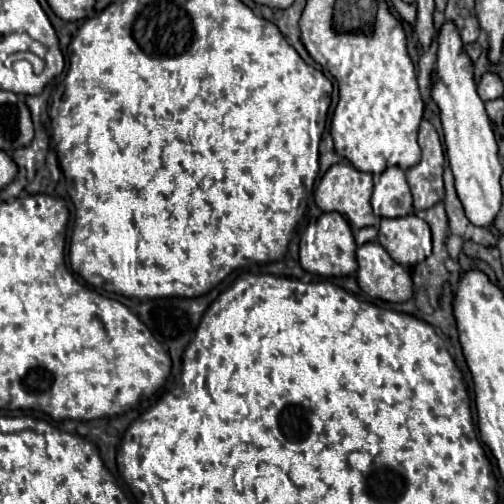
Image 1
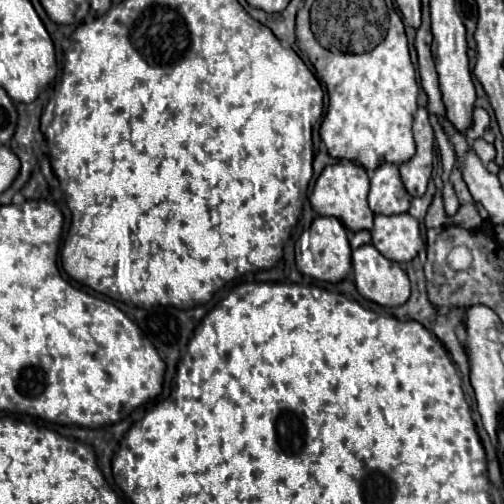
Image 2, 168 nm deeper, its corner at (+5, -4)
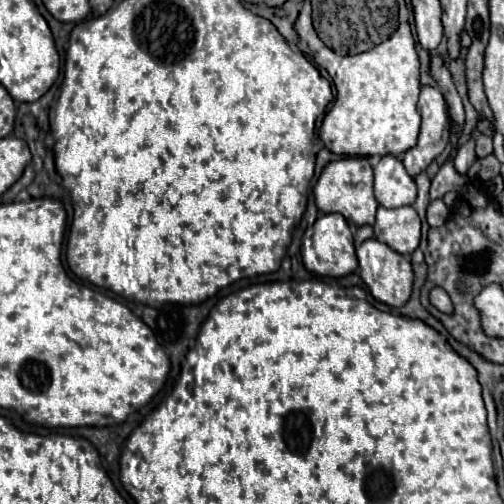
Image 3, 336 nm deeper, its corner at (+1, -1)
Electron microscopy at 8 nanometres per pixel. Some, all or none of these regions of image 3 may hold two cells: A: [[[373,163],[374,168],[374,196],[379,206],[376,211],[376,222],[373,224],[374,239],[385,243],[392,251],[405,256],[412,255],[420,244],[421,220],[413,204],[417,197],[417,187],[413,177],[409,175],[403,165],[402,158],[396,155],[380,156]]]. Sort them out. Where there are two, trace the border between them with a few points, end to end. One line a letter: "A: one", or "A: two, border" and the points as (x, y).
A: two, border (379, 206), (395, 207), (411, 206)

